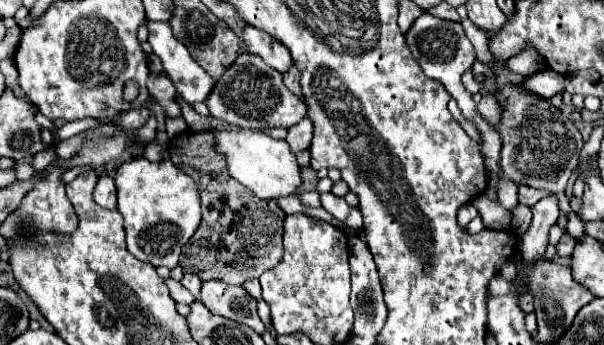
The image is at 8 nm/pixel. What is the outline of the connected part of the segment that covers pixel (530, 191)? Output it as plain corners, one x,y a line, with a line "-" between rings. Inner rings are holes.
520,184
518,186
518,200
524,204
524,206
534,206
540,198
546,198
550,196
550,192
546,190
536,190
532,186
526,186
526,184

